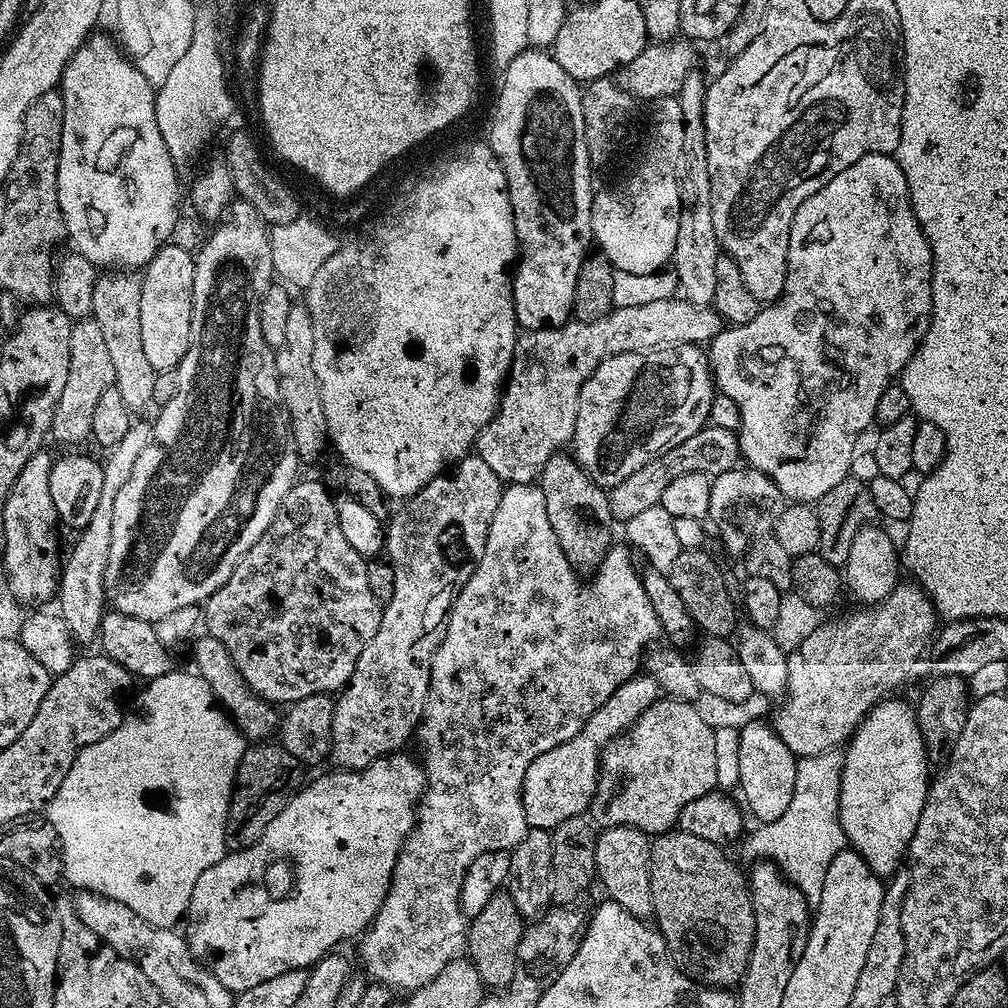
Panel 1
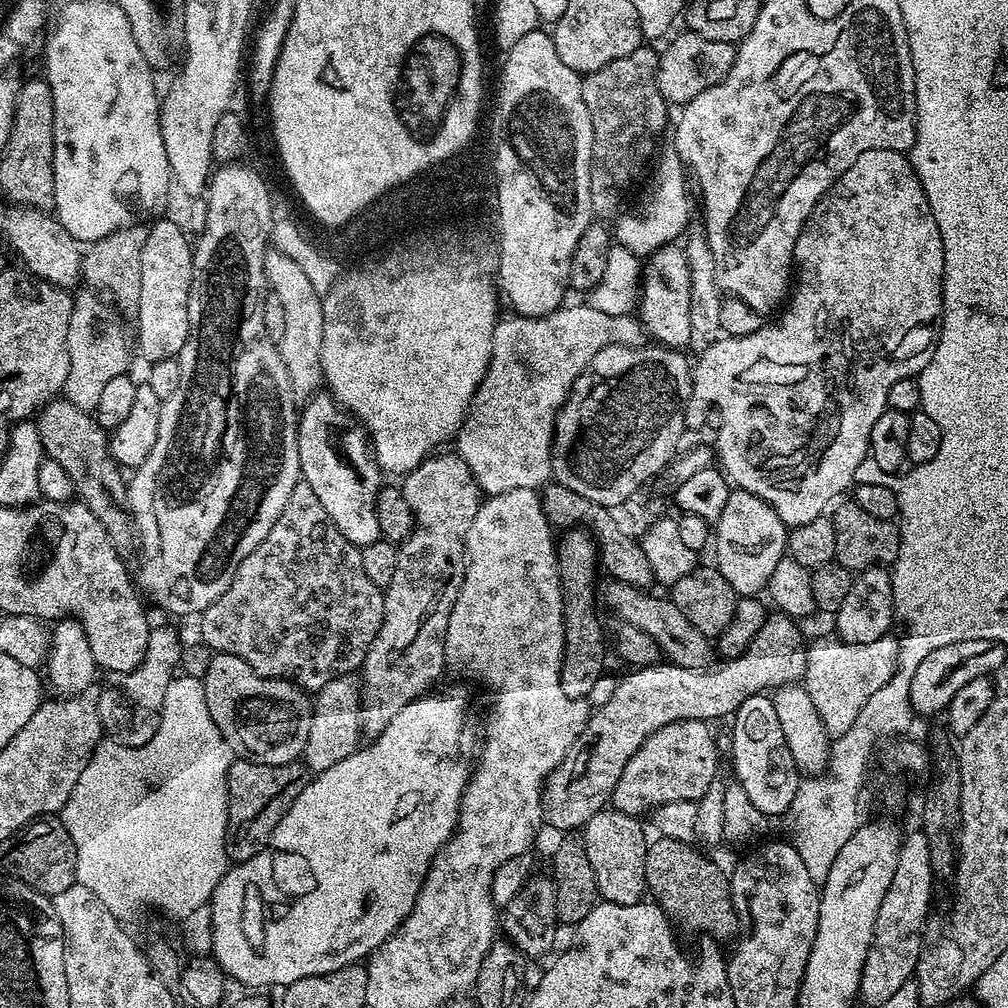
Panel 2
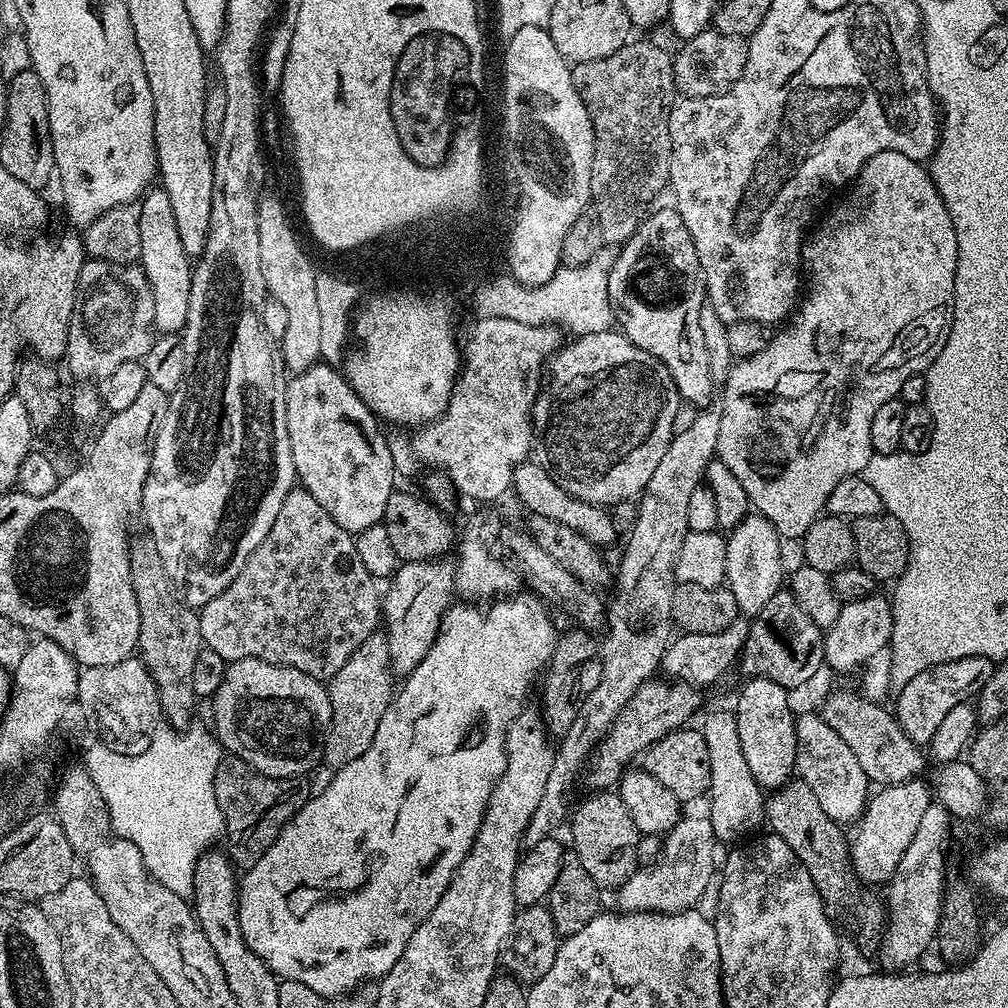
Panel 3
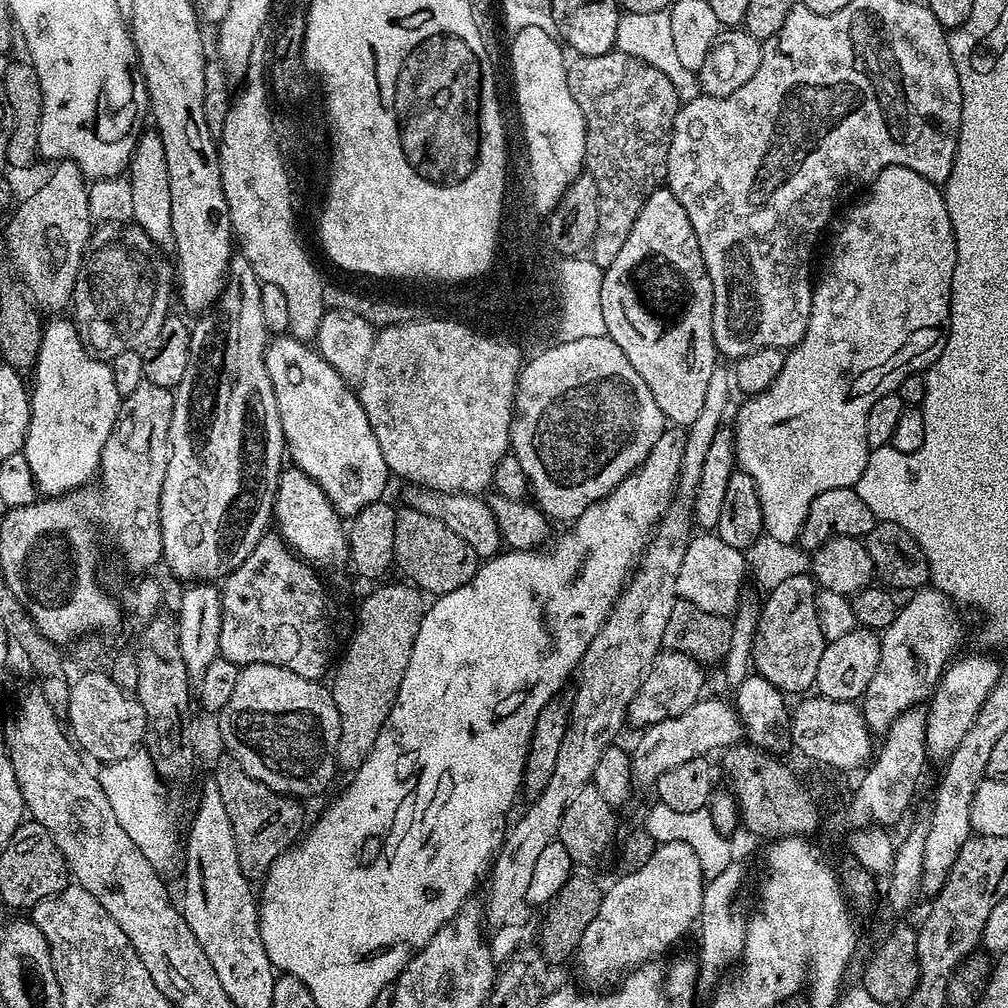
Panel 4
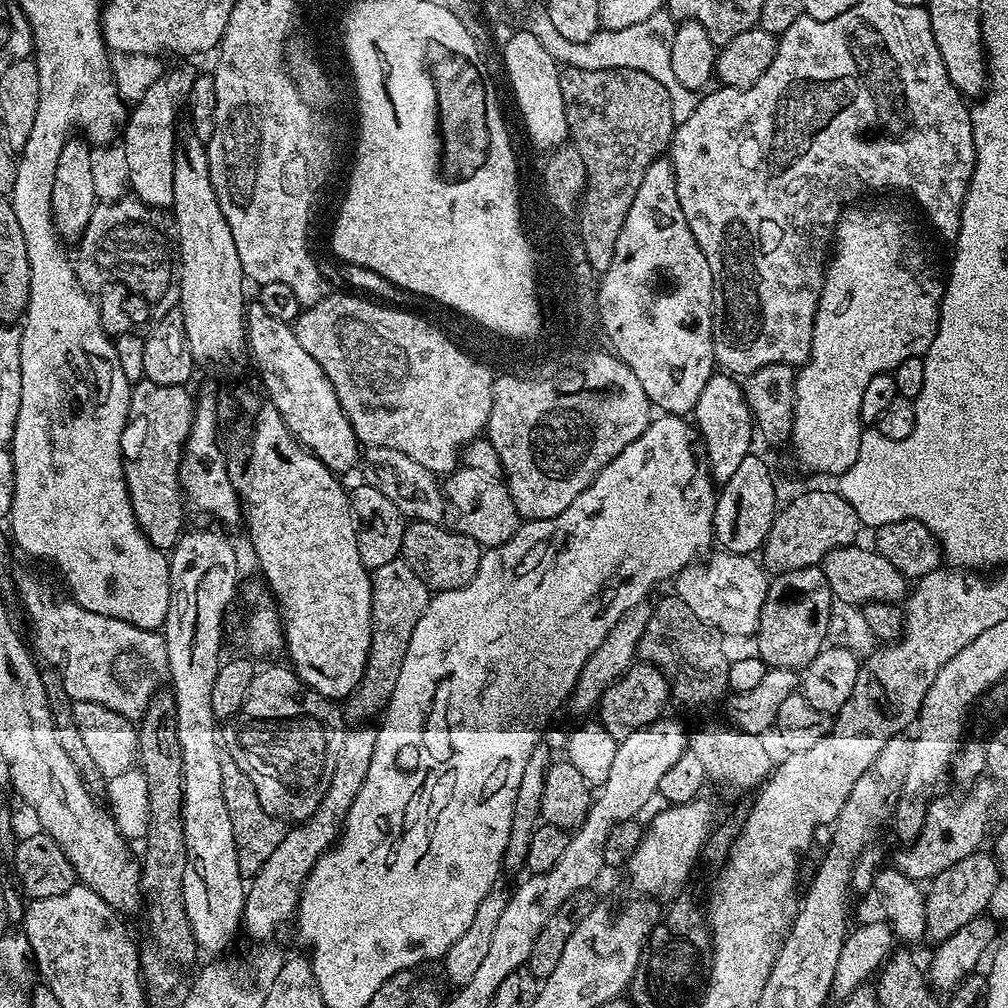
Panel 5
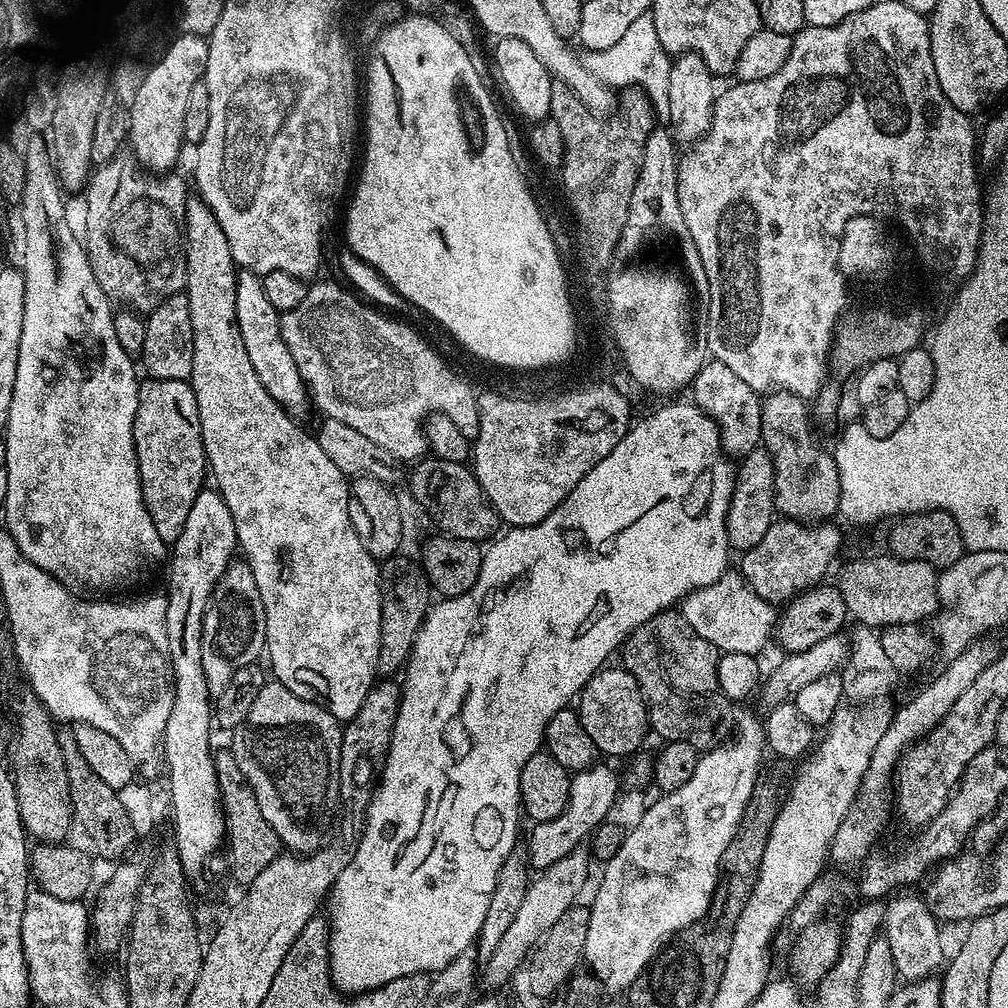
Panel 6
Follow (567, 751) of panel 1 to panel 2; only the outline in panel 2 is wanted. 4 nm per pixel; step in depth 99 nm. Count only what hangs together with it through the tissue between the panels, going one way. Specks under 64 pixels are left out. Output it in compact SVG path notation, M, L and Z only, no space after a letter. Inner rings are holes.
M776 610L764 621L762 630L754 636L754 642L750 642L750 646L741 656L725 659L724 665L714 669L713 672L701 668L684 669L669 662L648 664L645 668L633 667L629 671L632 672L629 676L619 677L616 680L616 689L612 691L606 703L599 705L589 715L579 747L568 755L544 781L544 795L540 798L544 811L543 823L564 832L560 834L575 833L572 832L575 828L576 831L583 829L584 824L590 822L590 818L594 818L594 814L609 807L614 786L618 786L618 778L622 778L622 770L626 770L626 762L634 758L638 746L642 746L642 742L646 742L650 734L662 730L662 726L670 726L670 722L679 720L713 722L712 720L720 720L723 716L731 717L738 710L738 706L746 702L746 698L803 681L804 672L807 670L808 647L805 636L801 632L801 625L793 617Z

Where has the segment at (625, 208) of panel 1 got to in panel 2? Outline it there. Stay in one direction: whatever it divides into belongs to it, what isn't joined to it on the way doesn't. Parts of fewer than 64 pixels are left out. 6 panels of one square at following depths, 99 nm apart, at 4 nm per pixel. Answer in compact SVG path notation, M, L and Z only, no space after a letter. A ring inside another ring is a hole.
M668 146L668 149L663 152L664 149L655 161L656 169L654 169L655 164L651 169L651 172L653 171L652 185L649 186L648 193L644 196L640 216L621 215L615 221L617 222L616 228L614 227L615 243L623 248L625 253L637 258L647 258L659 248L665 248L667 244L679 241L690 228L688 215L691 214L692 208L688 205L688 188L684 185L684 180L686 181L684 163L681 162L675 147Z

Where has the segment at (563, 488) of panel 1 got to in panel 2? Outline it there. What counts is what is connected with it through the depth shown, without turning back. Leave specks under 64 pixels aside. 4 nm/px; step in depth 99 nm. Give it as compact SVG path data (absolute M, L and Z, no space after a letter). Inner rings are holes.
M573 526L559 537L556 546L556 564L560 568L560 589L564 592L564 657L560 682L562 694L572 700L589 697L594 682L604 675L604 632L600 629L598 607L598 557L596 541L583 527Z

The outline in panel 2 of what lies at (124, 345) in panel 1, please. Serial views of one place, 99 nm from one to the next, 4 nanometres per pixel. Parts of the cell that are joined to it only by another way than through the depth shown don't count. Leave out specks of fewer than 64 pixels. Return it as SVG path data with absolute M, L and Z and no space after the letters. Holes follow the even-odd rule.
M139 226L117 228L116 232L89 243L83 249L82 280L91 291L107 298L121 314L135 313L138 294L142 294L142 258L140 247L144 245L145 229Z

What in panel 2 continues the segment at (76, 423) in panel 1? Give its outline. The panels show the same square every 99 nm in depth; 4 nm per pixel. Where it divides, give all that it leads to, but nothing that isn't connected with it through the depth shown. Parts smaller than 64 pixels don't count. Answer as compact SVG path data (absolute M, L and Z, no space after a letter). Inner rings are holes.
M91 290L83 291L77 291L72 301L72 313L66 334L70 370L66 374L62 396L83 412L95 413L98 397L102 395L102 389L110 383L110 378L118 378L129 371L128 340L123 336L121 313L97 293Z

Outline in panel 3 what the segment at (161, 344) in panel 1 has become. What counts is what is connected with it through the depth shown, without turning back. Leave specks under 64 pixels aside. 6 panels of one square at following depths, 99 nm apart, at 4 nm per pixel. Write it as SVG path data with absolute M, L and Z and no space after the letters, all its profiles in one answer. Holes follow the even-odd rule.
M152 186L144 193L139 201L140 221L138 234L142 234L140 247L139 267L143 268L144 276L150 284L154 294L154 322L155 331L160 334L180 334L186 326L186 310L190 310L190 286L192 285L193 261L182 250L182 238L178 234L178 225L174 223L174 210L170 207L170 198L165 194L163 187Z

